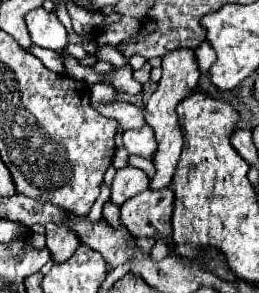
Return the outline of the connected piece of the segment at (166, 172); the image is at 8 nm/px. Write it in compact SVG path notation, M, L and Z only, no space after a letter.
M181 48L181 50L173 50L167 56L163 56L163 76L157 84L157 90L151 94L145 110L143 110L143 118L145 124L149 124L155 132L155 140L157 140L157 150L153 154L153 164L155 164L155 176L149 182L151 190L161 190L167 188L171 184L171 178L175 174L179 156L181 156L181 148L183 148L183 134L181 134L181 126L177 122L177 104L181 100L185 100L193 88L197 86L199 80L199 68L197 68L197 60L195 60L195 52Z

